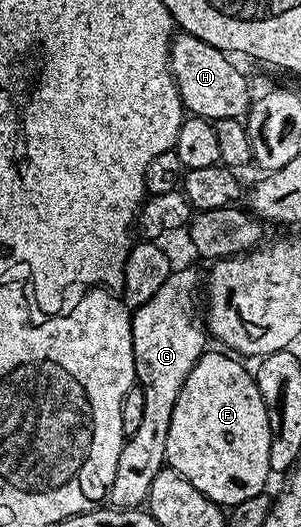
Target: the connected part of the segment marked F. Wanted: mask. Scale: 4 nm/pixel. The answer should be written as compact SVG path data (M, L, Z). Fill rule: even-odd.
M210 348L200 356L192 372L188 372L188 380L184 380L180 396L176 396L176 408L172 408L172 424L168 424L166 461L169 469L184 476L192 488L204 492L204 496L223 508L233 508L267 489L266 477L272 474L270 425L266 405L260 396L260 388L254 382L253 373L249 369L246 371L238 363L241 361L237 357L218 350Z

